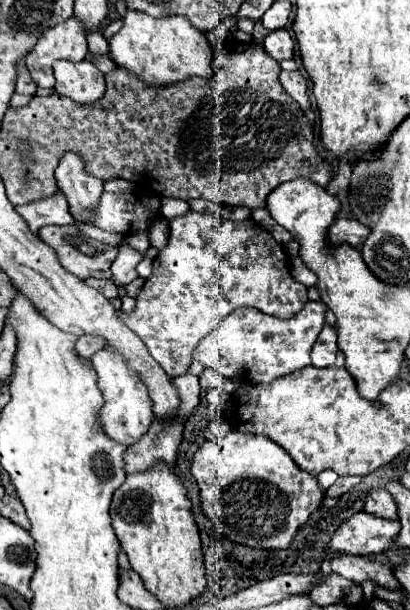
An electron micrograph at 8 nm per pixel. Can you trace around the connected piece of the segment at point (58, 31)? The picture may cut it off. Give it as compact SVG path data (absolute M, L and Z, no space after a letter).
M71 16L39 36L31 54L27 54L25 64L37 86L51 89L56 83L53 62L59 58L79 62L87 58L87 52L87 28L79 18Z

